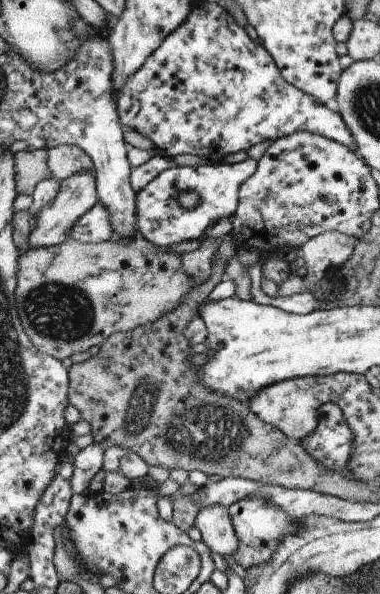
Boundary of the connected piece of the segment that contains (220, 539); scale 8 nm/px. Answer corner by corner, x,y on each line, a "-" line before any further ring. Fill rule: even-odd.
208,505
196,513
193,527
200,533
207,549
218,555
232,555
237,540
229,519
228,509
222,505

